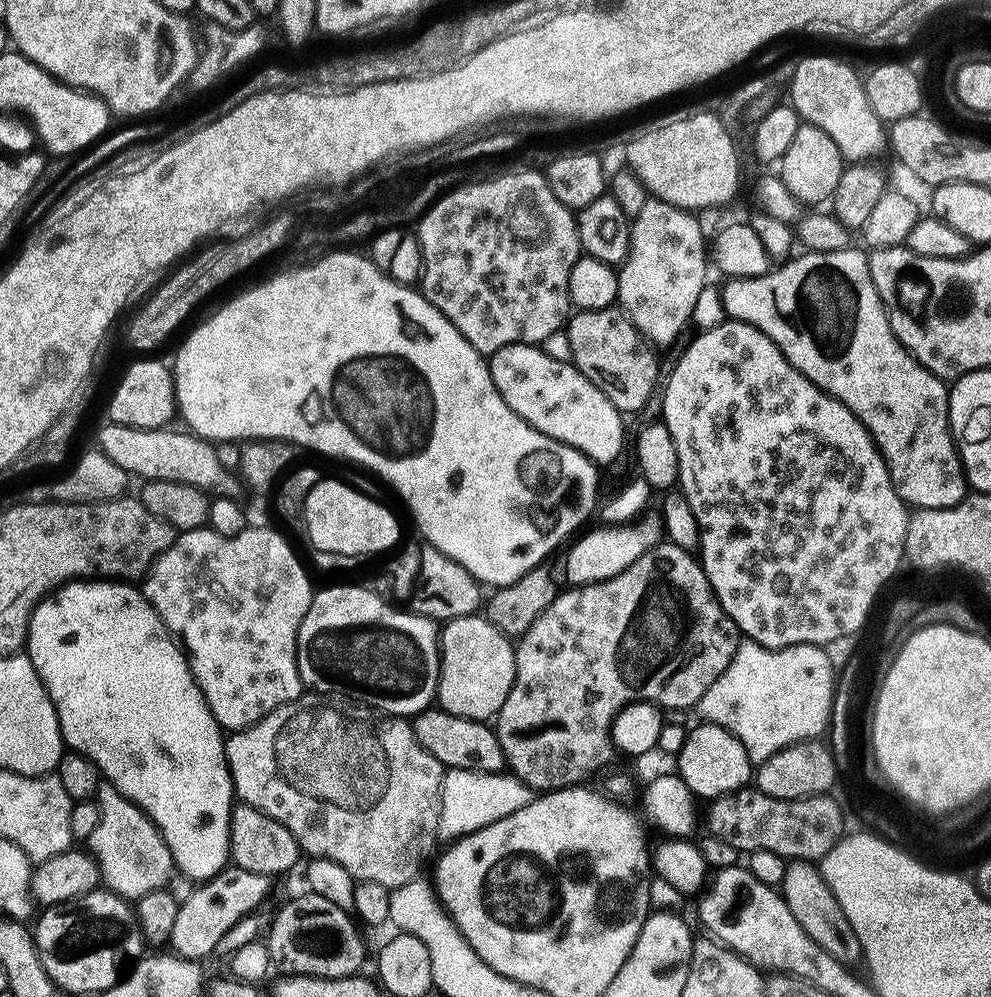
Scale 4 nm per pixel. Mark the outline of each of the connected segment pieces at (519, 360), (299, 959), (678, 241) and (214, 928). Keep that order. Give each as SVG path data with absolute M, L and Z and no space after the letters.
M515 344L498 350L496 355L491 357L490 367L494 386L498 390L498 394L502 394L502 398L506 398L506 406L510 406L510 410L514 410L514 414L518 414L520 420L534 426L536 432L578 450L597 466L619 462L620 455L624 452L625 417L614 406L614 402L610 402L610 398L606 398L606 394L602 394L602 390L598 390L598 386L594 386L594 382L587 380L576 369L575 364L563 364L550 358L544 352L543 347Z
M305 894L290 901L277 914L276 920L274 916L266 936L266 947L273 965L277 969L281 968L284 976L341 980L357 975L368 956L368 948L359 930L357 921L349 913L334 906L334 902L326 902L326 898L321 896Z
M649 198L642 214L632 220L632 245L628 261L619 269L619 307L634 322L634 326L657 349L668 348L684 332L684 327L693 323L698 300L708 287L708 264L710 268L710 248L704 245L704 228L697 217L682 208L675 208L655 198Z
M235 866L224 869L212 881L197 887L194 896L181 906L178 919L174 922L174 933L169 945L171 951L179 958L194 961L205 961L212 956L226 934L240 921L255 915L270 896L273 881Z

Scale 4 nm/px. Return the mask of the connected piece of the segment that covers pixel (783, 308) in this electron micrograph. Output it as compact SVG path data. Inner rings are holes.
M856 246L841 252L805 251L804 256L789 259L767 276L753 280L729 279L722 292L727 319L749 324L766 334L794 370L842 402L860 419L884 455L894 490L898 490L909 509L951 510L968 499L970 485L964 474L964 463L960 461L960 449L952 436L949 385L923 368L894 334L878 286L874 286L869 253L864 252L859 252Z

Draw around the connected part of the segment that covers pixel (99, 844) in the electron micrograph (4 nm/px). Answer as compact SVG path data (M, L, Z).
M101 787L98 793L98 803L100 806L100 825L95 834L92 835L90 852L100 866L107 891L114 892L129 902L139 902L142 897L148 896L152 892L167 889L169 880L174 875L172 852L168 849L168 843L165 842L155 824L136 805L129 804L127 798L117 788Z

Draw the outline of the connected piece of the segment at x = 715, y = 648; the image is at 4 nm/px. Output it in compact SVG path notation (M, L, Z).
M671 542L657 544L651 552L638 558L630 570L618 574L616 578L597 584L572 586L567 590L569 592L561 591L528 632L519 638L516 648L516 681L510 690L510 698L506 698L506 706L502 706L500 715L494 721L496 737L498 742L502 742L502 750L506 754L507 771L536 794L559 792L561 788L583 785L599 768L607 766L608 759L614 756L614 745L610 737L612 722L623 708L637 699L636 692L676 692L678 707L692 708L696 703L699 705L716 688L716 679L728 669L742 643L736 623L728 617L726 610L722 610L706 578L703 563L693 553L682 550Z

